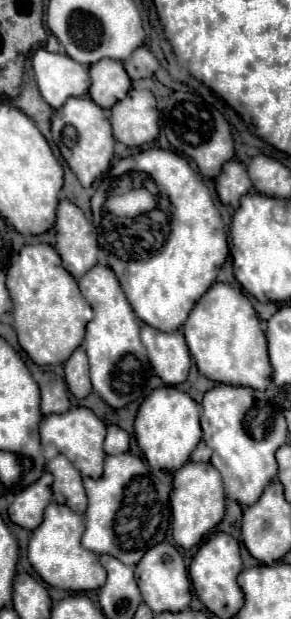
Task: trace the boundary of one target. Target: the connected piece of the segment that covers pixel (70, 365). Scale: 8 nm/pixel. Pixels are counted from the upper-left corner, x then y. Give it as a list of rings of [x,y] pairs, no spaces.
[[[77,347],[73,355],[65,363],[65,381],[69,391],[77,399],[85,399],[91,393],[91,381],[89,381],[89,363],[83,347]]]

